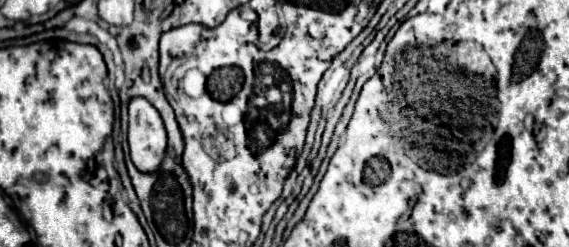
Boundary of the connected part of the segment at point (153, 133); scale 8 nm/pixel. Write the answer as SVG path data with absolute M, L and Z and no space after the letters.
M134 98L128 105L130 158L140 172L156 172L166 154L166 130L160 112L146 100Z

